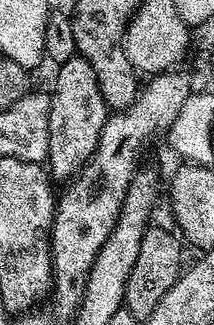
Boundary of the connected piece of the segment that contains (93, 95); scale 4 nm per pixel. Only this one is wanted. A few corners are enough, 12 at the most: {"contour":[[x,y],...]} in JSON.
{"contour":[[59,63],[47,169],[57,183],[94,156],[109,116],[94,68]]}

